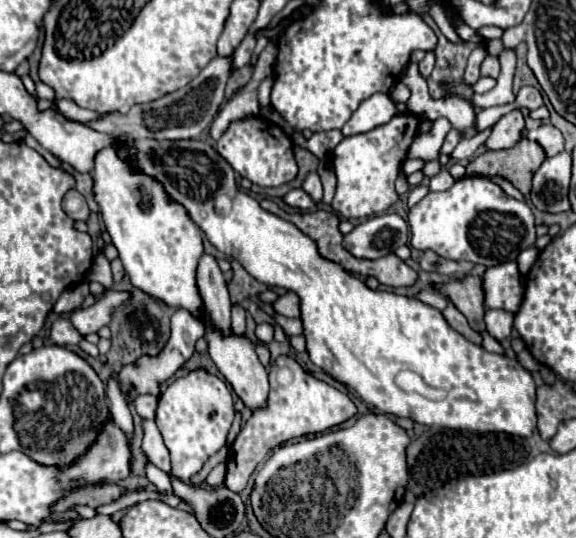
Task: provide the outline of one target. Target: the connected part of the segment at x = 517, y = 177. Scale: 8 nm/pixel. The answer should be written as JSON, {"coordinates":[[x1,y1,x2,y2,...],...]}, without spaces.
{"coordinates":[[523,137,515,147,503,151,485,151,475,161,471,161,465,169,467,175,483,175,483,177,505,177,511,185,515,185,523,195,531,191,531,177,545,161,545,151,539,143]]}

